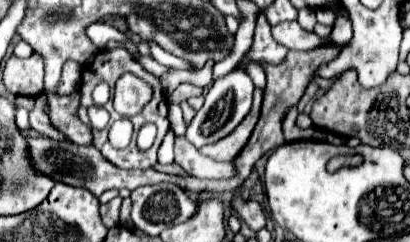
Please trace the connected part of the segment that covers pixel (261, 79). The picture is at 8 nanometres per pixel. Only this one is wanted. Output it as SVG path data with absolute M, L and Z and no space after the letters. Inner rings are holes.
M247 62L245 64L245 72L251 76L251 80L253 80L253 84L257 88L265 88L265 72L257 62Z

